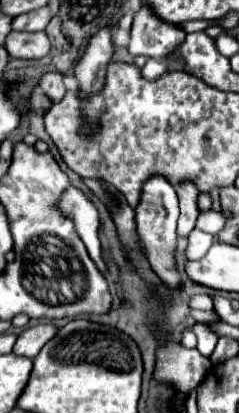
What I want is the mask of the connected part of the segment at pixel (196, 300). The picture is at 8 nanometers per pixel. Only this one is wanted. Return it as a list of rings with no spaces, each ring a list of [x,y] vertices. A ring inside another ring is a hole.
[[[194,294],[190,296],[190,308],[198,308],[198,310],[212,310],[212,298],[208,298],[206,294]]]

